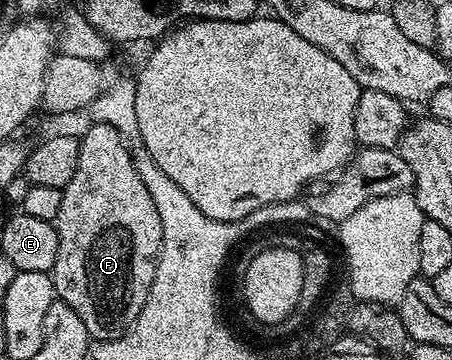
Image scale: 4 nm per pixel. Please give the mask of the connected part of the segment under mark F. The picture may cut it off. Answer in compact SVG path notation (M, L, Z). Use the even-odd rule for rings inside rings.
M92 122L89 127L80 138L78 168L74 176L70 176L70 184L63 188L62 209L55 220L58 260L54 260L50 273L57 299L78 312L82 324L86 324L89 339L113 342L132 327L154 284L156 258L162 248L162 219L158 216L158 208L154 208L154 200L150 200L150 192L146 192L146 184L142 184L138 176L124 137L101 122Z

